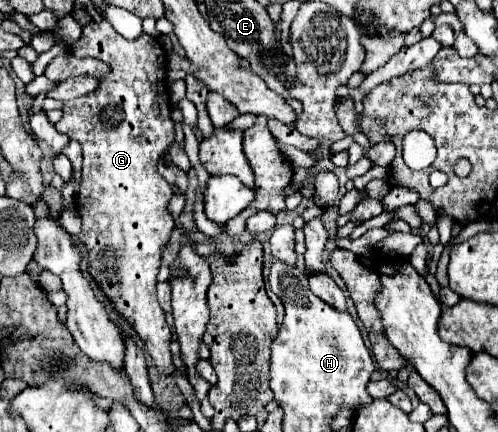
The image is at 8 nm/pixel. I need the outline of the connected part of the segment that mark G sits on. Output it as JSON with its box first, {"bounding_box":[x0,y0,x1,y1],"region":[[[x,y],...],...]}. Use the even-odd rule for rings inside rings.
{"bounding_box":[55,22,175,376],"region":[[[91,22],[83,28],[81,40],[71,48],[75,56],[93,56],[111,66],[111,74],[99,78],[101,84],[95,92],[65,102],[63,112],[65,116],[55,124],[55,128],[67,134],[71,140],[77,140],[83,148],[83,170],[81,170],[81,190],[77,196],[77,212],[83,220],[79,240],[85,248],[85,258],[89,264],[89,274],[105,292],[109,302],[113,302],[115,310],[129,322],[135,334],[141,338],[143,346],[153,358],[153,364],[161,376],[169,376],[175,372],[169,342],[171,342],[171,328],[165,322],[165,312],[161,310],[155,298],[155,284],[157,272],[161,266],[161,254],[169,236],[175,228],[173,214],[169,212],[167,204],[173,196],[173,188],[165,182],[159,174],[157,164],[163,158],[169,144],[175,140],[173,120],[171,120],[171,102],[169,90],[165,80],[165,52],[159,46],[157,38],[153,36],[139,36],[137,40],[129,42],[123,40],[121,34],[113,30],[113,26],[103,22]]]}

